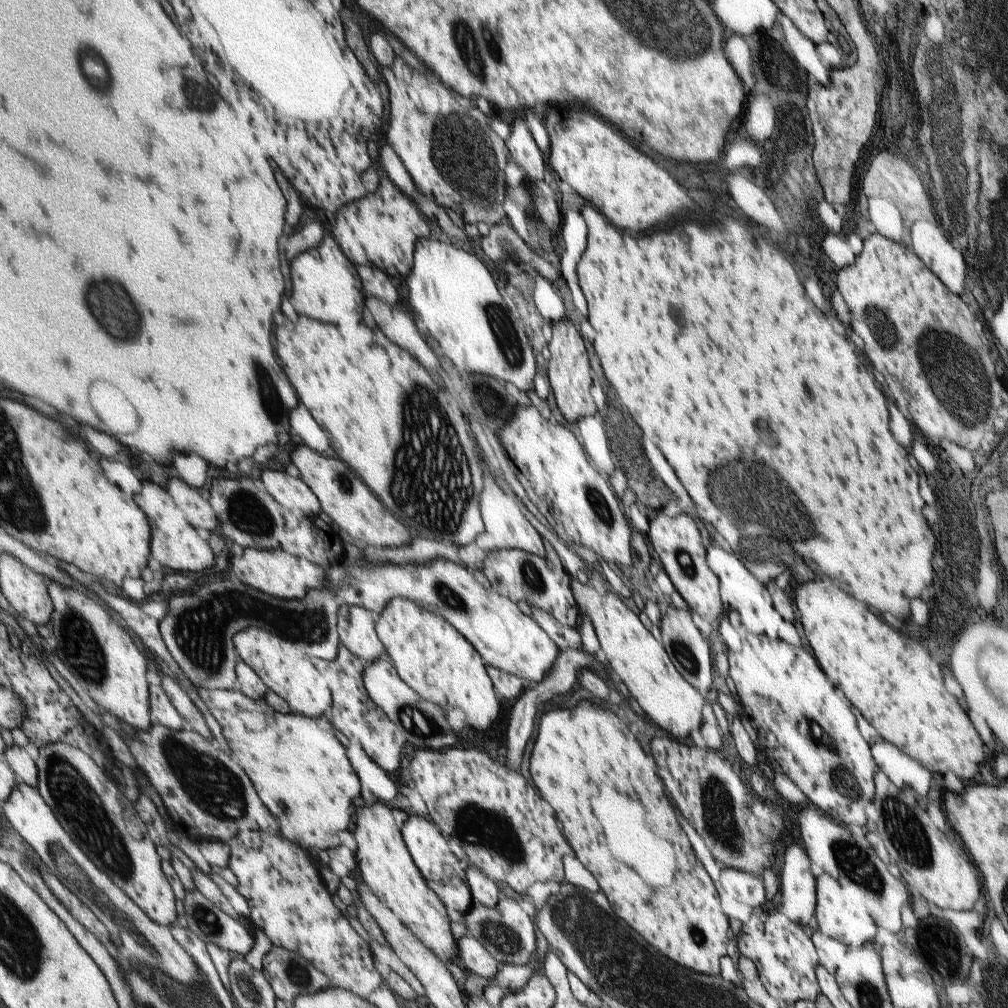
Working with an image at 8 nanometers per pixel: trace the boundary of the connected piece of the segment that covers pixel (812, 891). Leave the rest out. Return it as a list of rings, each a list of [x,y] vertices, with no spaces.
[[[792,844],[786,850],[784,870],[782,870],[781,890],[776,903],[779,912],[794,922],[812,926],[817,905],[817,878],[810,871],[806,849]]]

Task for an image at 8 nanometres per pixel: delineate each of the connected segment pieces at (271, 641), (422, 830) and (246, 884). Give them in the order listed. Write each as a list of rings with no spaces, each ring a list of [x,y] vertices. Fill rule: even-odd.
[[[250,627],[239,632],[235,642],[240,659],[256,670],[271,690],[290,704],[292,712],[316,718],[325,717],[328,712],[332,712],[335,698],[331,683],[322,684],[322,672],[316,668],[310,657],[296,649],[294,643],[260,627]]]
[[[414,814],[402,826],[402,834],[428,886],[443,900],[452,916],[461,917],[462,912],[466,915],[472,904],[472,894],[470,894],[470,887],[466,884],[466,874],[460,866],[460,860],[448,848],[446,837],[440,834],[440,830],[432,824],[432,821],[428,822],[426,818]]]
[[[267,831],[240,832],[230,840],[231,859],[229,868],[236,874],[239,892],[246,898],[251,907],[250,918],[256,926],[266,932],[274,945],[290,949],[311,960],[318,970],[327,974],[334,987],[342,987],[354,991],[363,999],[367,999],[376,988],[380,988],[382,977],[372,964],[368,942],[358,936],[358,930],[344,916],[334,902],[334,897],[314,860],[305,848],[298,846],[282,836],[270,836]]]

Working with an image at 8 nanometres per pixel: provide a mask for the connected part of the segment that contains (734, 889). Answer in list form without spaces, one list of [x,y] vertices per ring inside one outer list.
[[[723,866],[719,880],[722,888],[730,896],[734,896],[735,900],[748,904],[750,908],[765,906],[765,902],[769,899],[764,880],[759,880],[756,875]]]

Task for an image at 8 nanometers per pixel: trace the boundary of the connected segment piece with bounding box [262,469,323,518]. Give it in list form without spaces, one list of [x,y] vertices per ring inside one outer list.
[[[268,469],[262,472],[262,478],[270,494],[300,518],[304,516],[314,518],[322,514],[321,498],[302,477],[292,476],[282,470]]]

